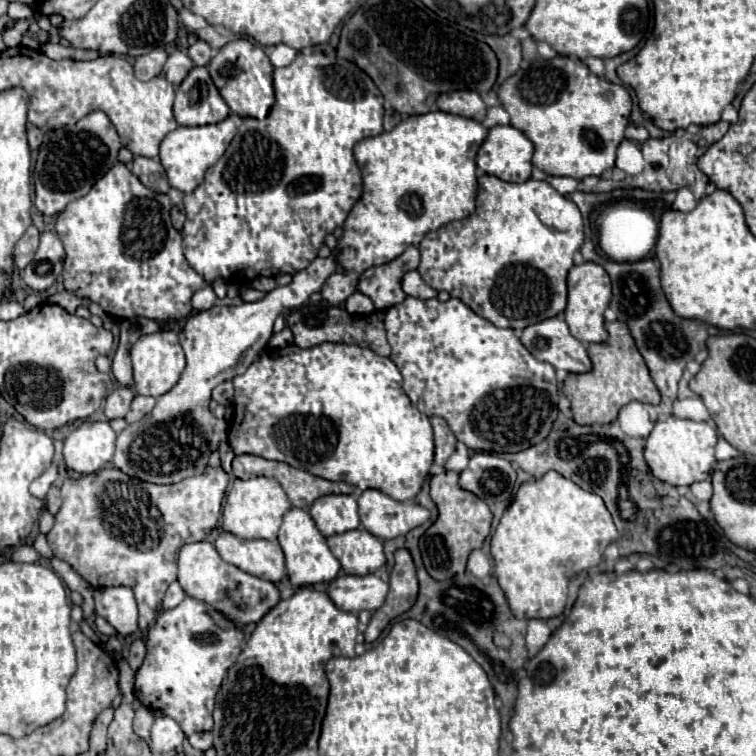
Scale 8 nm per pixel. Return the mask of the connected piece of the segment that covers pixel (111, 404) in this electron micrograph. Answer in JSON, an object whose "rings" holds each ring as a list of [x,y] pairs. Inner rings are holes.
{"rings":[[[118,387],[114,389],[108,397],[106,397],[106,403],[104,403],[104,413],[110,419],[116,419],[116,417],[124,417],[128,411],[130,411],[130,403],[132,403],[132,389],[128,387]]]}

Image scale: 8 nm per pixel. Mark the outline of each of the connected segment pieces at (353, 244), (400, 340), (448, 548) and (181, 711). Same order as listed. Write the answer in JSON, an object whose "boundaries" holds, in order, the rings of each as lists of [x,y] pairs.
{"boundaries":[[[[432,111],[426,115],[406,117],[392,131],[356,143],[354,157],[362,171],[364,191],[344,223],[344,237],[338,243],[338,263],[348,273],[364,273],[374,265],[390,263],[402,255],[408,245],[420,245],[428,231],[472,215],[478,191],[476,151],[480,149],[480,143],[484,143],[486,135],[488,129],[474,119]]],[[[406,297],[404,303],[398,303],[390,309],[386,309],[386,317],[384,317],[384,327],[386,327],[386,337],[388,343],[392,347],[392,355],[390,359],[396,363],[396,367],[402,373],[402,387],[406,391],[406,395],[410,397],[410,401],[426,415],[440,415],[446,419],[446,423],[450,425],[452,433],[456,435],[458,441],[462,441],[468,449],[474,451],[488,451],[488,453],[518,453],[524,451],[532,445],[538,445],[540,441],[544,441],[550,433],[550,427],[558,415],[558,383],[556,383],[556,373],[554,367],[550,363],[542,363],[538,359],[534,359],[534,355],[520,343],[520,339],[514,335],[512,329],[500,329],[494,327],[488,319],[476,315],[468,305],[464,305],[460,299],[448,299],[446,303],[438,301],[438,299],[412,299]]],[[[444,471],[432,477],[430,497],[436,503],[440,515],[436,523],[420,537],[420,551],[422,551],[424,567],[430,573],[430,577],[444,581],[444,579],[452,579],[456,573],[466,571],[466,561],[470,551],[480,549],[490,533],[492,511],[480,497],[472,495],[470,491],[464,491],[458,485],[458,473],[454,471]]],[[[186,597],[174,609],[162,611],[148,631],[146,659],[136,673],[136,699],[176,719],[186,735],[212,731],[216,693],[244,647],[242,627],[204,601]]]]}

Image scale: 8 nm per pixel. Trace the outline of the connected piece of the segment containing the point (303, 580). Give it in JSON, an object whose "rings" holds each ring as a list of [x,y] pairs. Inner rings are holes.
{"rings":[[[296,507],[290,509],[284,515],[284,523],[278,531],[278,541],[280,541],[280,547],[286,555],[286,571],[288,571],[290,583],[294,587],[314,585],[314,583],[324,583],[324,581],[336,579],[336,575],[340,571],[340,563],[332,555],[332,551],[328,549],[326,537],[318,531],[318,527],[316,527],[316,523],[308,511],[296,509]]]}

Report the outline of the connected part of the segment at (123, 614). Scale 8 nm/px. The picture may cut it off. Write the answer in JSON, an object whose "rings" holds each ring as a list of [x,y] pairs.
{"rings":[[[106,587],[94,591],[96,613],[104,617],[118,635],[126,637],[138,631],[138,607],[130,587]]]}

